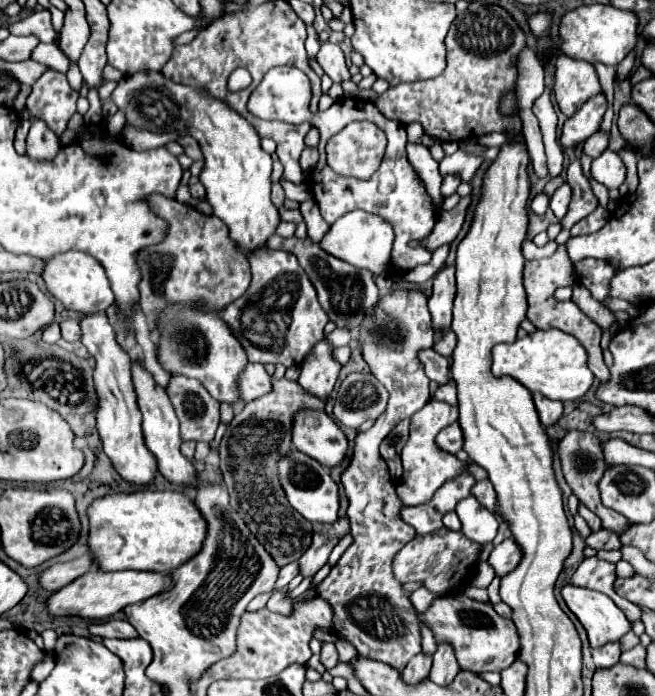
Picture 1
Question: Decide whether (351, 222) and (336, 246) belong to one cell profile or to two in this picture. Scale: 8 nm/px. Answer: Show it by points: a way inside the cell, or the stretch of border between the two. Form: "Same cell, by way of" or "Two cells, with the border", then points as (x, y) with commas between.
Same cell, by way of (340, 234)

